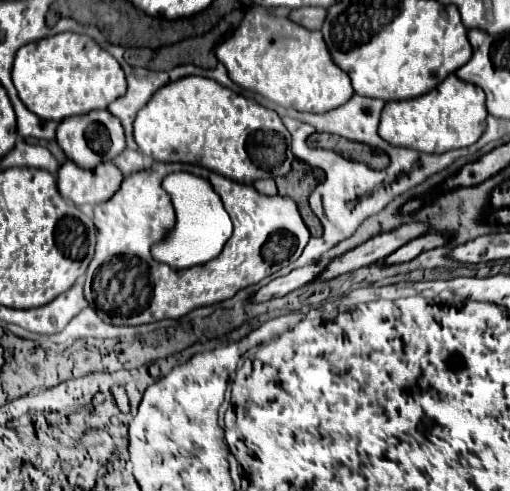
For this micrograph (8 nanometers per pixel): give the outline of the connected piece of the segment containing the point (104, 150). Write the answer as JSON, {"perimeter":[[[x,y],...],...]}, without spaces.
{"perimeter":[[[103,109],[61,121],[57,127],[57,143],[65,151],[67,159],[77,163],[79,167],[93,169],[103,161],[111,161],[125,149],[125,135],[121,121],[115,115],[111,115],[107,109]]]}

